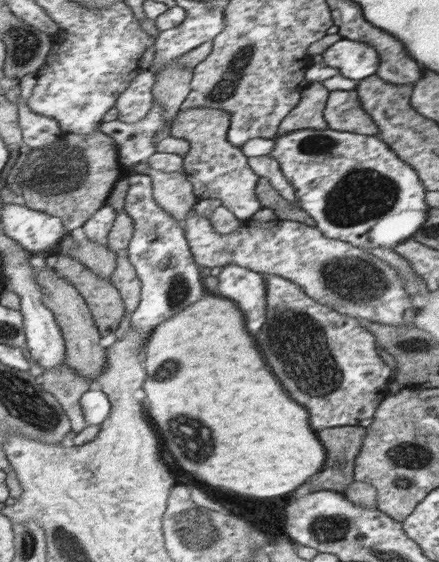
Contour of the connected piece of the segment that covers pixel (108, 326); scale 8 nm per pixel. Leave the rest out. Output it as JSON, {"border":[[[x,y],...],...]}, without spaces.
{"border":[[[59,254],[56,271],[83,293],[95,314],[103,336],[115,336],[129,310],[122,291],[109,278],[99,276],[80,259]]]}

